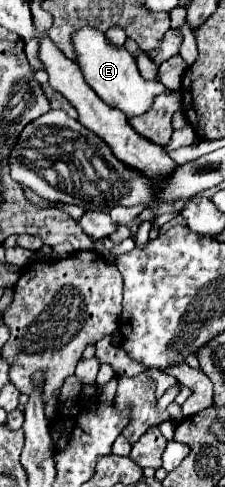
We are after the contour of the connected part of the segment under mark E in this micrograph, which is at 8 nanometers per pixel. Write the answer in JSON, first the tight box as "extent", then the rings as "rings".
{"extent":[73,29,165,119],"rings":[[[79,29],[73,35],[73,45],[77,49],[77,63],[85,75],[85,81],[89,83],[89,87],[111,107],[123,111],[127,115],[127,119],[139,117],[143,113],[147,113],[153,105],[153,100],[157,95],[165,91],[165,87],[157,81],[145,81],[139,75],[139,69],[135,65],[133,55],[121,47],[113,47],[109,45],[109,41],[105,39],[105,35],[97,29]]]}

